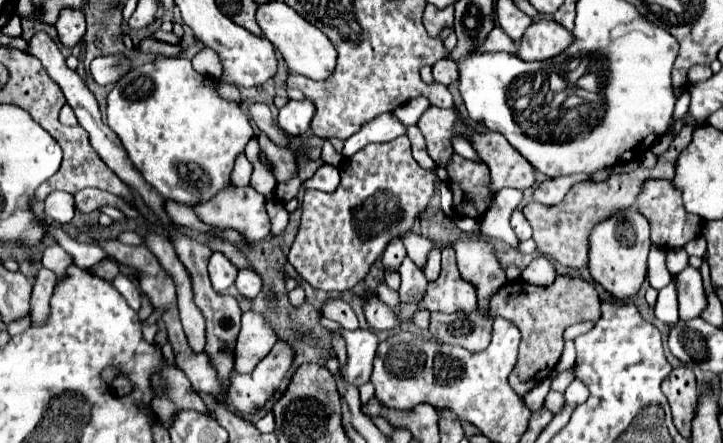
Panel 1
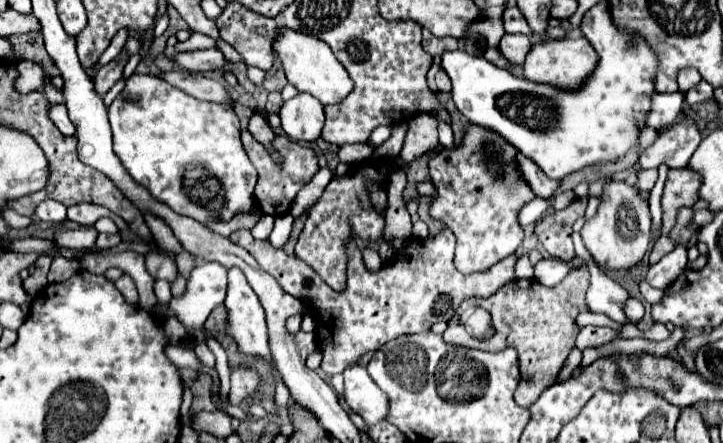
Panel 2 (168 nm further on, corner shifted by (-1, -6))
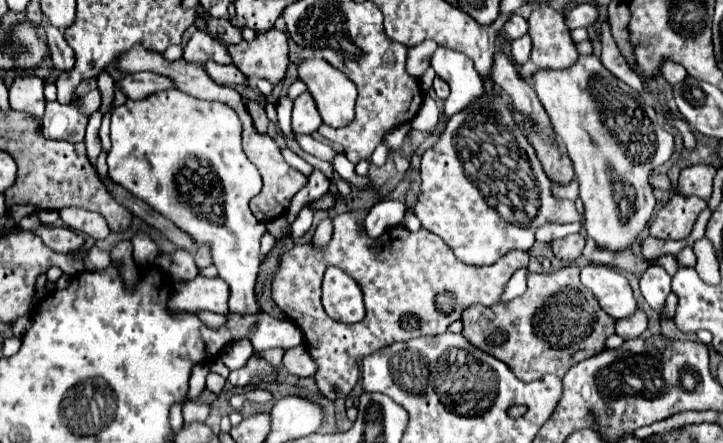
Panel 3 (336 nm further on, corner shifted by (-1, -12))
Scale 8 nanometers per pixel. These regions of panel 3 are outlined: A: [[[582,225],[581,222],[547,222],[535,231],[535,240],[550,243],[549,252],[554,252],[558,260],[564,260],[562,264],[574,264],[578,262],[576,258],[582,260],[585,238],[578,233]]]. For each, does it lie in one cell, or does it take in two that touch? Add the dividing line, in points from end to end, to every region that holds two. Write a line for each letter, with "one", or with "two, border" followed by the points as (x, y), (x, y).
A: two, border (577, 233), (572, 232), (556, 237), (549, 242)

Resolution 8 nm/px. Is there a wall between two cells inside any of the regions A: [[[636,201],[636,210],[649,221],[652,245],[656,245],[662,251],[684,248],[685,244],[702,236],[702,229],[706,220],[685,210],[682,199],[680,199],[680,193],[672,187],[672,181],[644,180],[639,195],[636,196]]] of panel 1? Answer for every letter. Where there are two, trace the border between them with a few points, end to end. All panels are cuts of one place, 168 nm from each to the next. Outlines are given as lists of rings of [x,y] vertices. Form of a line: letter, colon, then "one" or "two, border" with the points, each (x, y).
A: one

